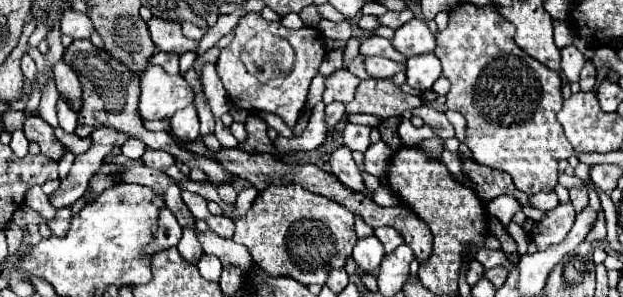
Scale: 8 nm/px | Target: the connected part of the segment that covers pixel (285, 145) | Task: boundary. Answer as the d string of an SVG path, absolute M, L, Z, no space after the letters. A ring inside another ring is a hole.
M316 103L314 109L312 109L312 119L308 123L308 127L304 129L304 133L300 137L292 137L292 139L284 139L284 137L278 137L274 141L276 149L278 151L290 151L290 149L296 149L296 151L314 151L316 147L320 147L326 139L326 119L324 119L324 103Z

